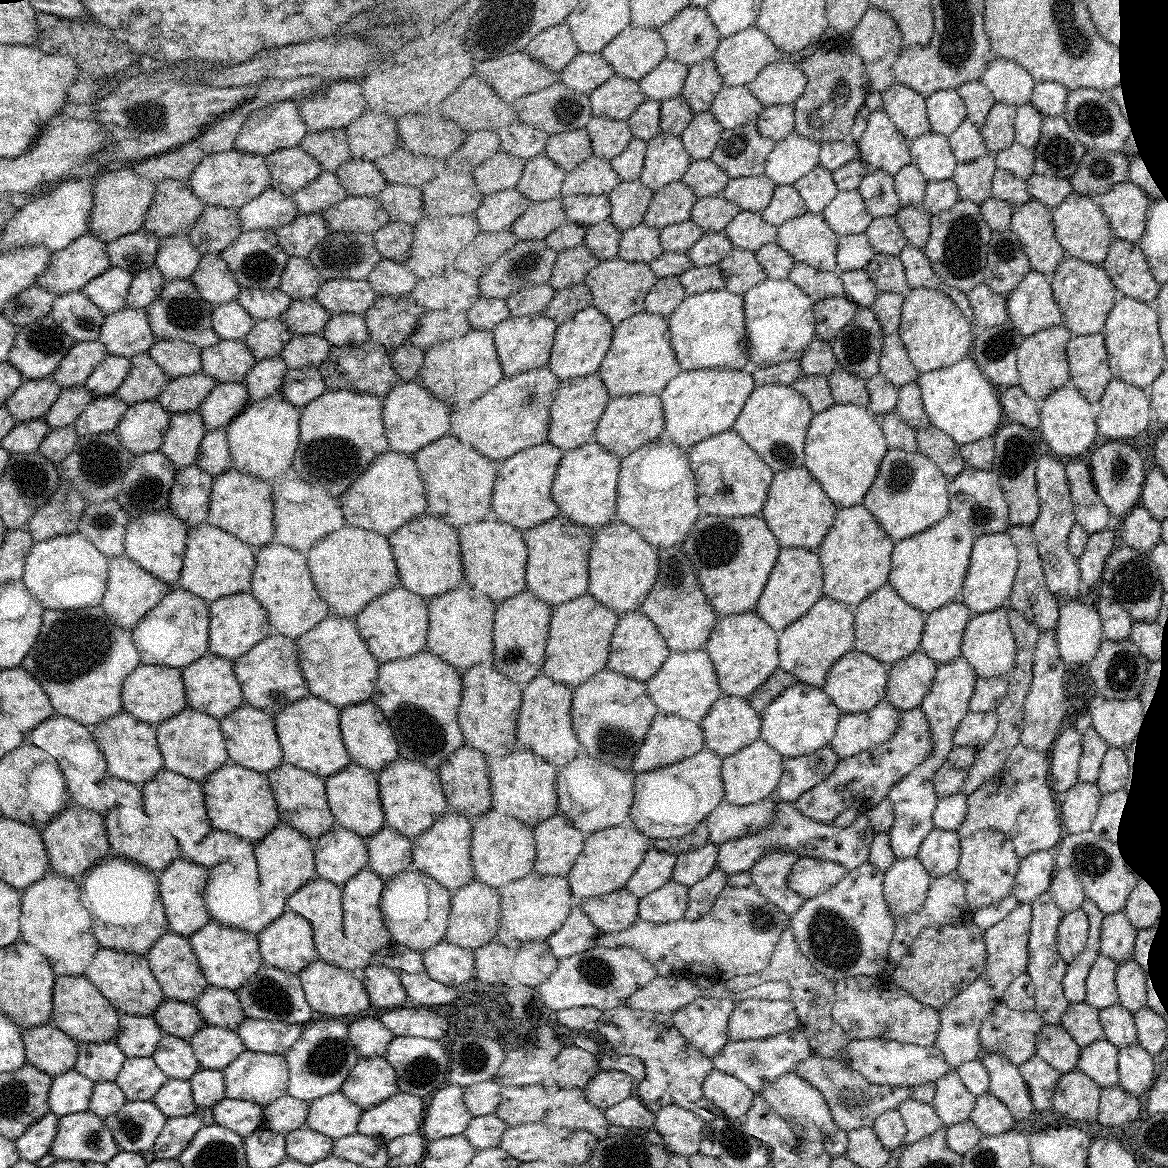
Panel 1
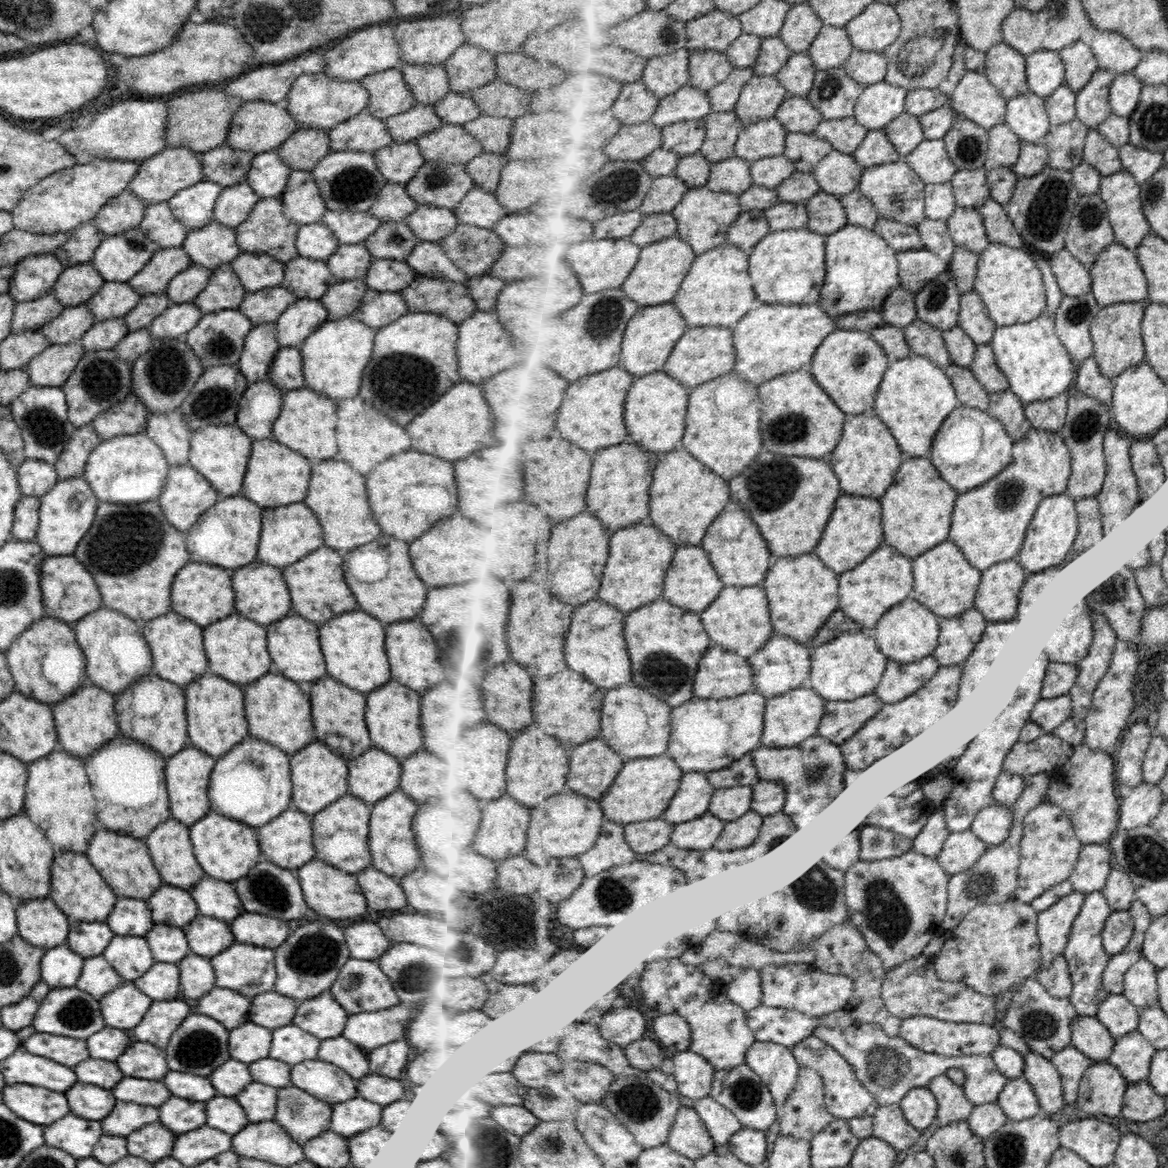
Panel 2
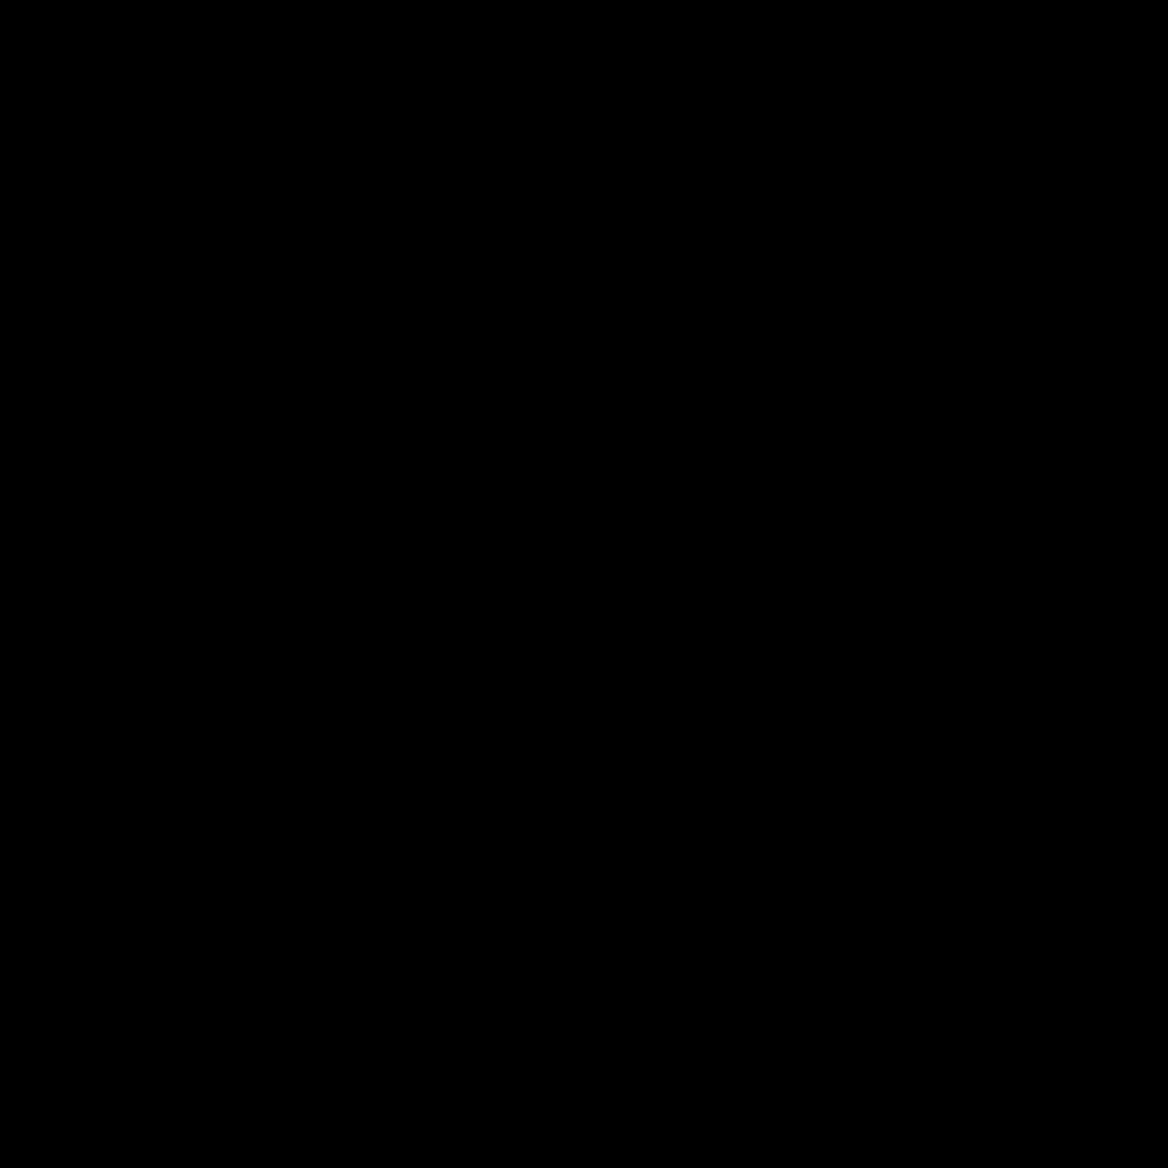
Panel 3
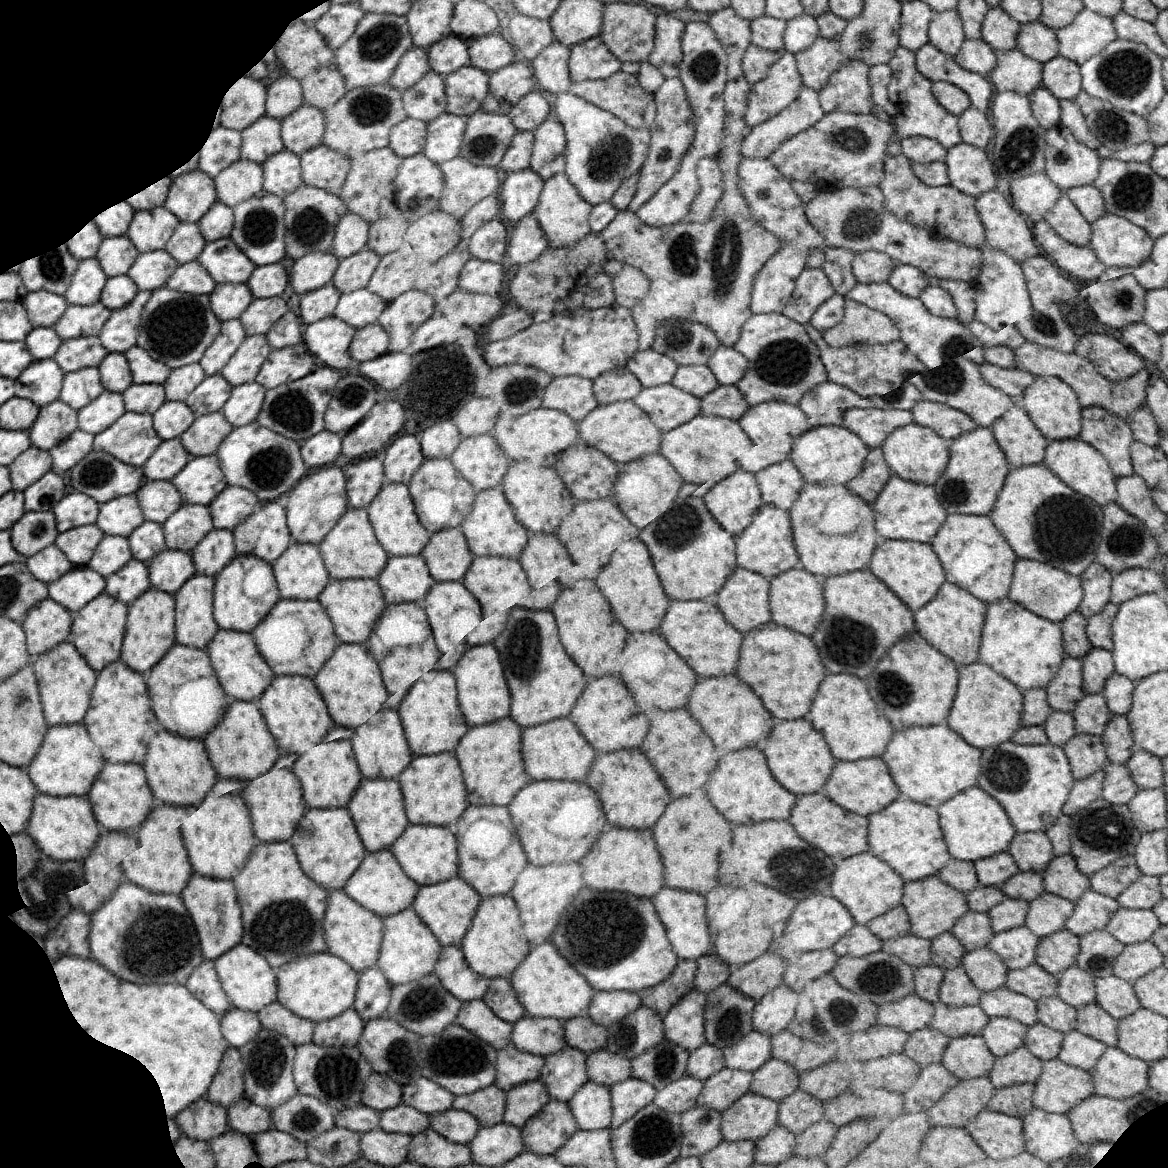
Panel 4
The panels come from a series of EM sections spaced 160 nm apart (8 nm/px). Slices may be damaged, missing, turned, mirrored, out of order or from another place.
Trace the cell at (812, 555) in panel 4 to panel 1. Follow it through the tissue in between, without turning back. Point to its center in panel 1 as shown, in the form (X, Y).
(745, 650)

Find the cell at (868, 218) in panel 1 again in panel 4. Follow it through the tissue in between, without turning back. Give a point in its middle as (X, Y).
(1152, 854)

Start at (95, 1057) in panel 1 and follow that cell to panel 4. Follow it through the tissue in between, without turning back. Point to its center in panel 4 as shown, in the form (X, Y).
(73, 590)

